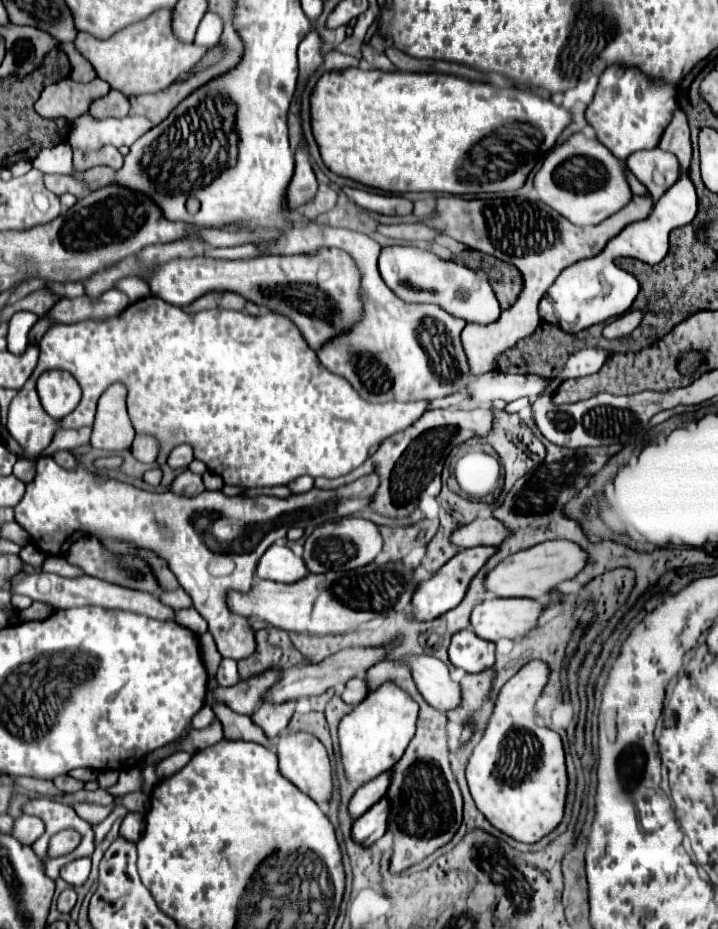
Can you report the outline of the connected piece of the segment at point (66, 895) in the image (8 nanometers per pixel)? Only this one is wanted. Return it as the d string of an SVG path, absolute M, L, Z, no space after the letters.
M67 887L67 889L59 895L59 899L57 899L57 909L59 909L59 913L69 913L69 911L75 907L75 901L77 901L75 889L73 889L73 887Z

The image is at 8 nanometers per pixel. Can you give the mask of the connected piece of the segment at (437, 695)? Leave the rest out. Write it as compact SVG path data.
M427 655L405 657L403 661L409 663L415 683L429 705L441 711L451 711L459 707L461 685L451 679L445 663L441 663L435 657L427 657Z

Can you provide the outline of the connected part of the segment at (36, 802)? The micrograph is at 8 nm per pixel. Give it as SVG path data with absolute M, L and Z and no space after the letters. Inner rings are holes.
M37 797L37 799L29 799L23 805L23 813L25 815L35 815L35 817L39 817L45 823L45 833L31 845L37 855L45 855L47 853L49 839L55 833L59 833L61 829L75 829L75 831L79 831L83 835L81 845L73 853L63 855L59 859L47 861L47 877L57 879L63 865L67 865L67 863L71 863L75 859L81 859L81 857L91 857L91 853L95 849L95 845L93 845L93 837L95 837L93 829L69 805L59 803L55 799L49 799L49 797Z

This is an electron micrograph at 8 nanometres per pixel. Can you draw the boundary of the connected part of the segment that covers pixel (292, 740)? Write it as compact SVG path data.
M289 733L279 745L277 745L277 755L279 755L279 769L281 773L297 785L305 795L309 795L315 803L329 803L333 797L333 773L331 773L331 763L327 757L327 749L319 739L315 739L309 733Z

